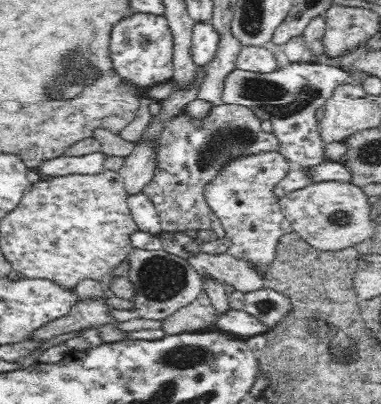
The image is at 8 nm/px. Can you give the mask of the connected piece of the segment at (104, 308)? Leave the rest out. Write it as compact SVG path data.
M106 296L102 300L78 300L66 316L54 319L35 331L31 341L43 343L63 334L81 332L85 328L113 324L114 310L105 304L105 298Z

